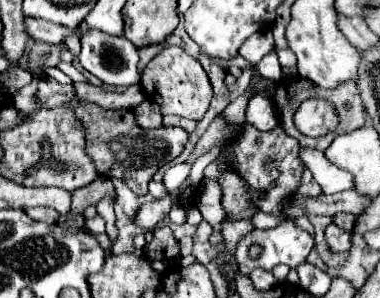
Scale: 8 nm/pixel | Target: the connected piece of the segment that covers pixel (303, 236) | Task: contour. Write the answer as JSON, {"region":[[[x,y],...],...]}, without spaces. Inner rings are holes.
{"region":[[[274,227],[274,229],[254,229],[246,233],[236,247],[236,261],[242,275],[250,275],[254,269],[272,271],[276,265],[284,263],[296,267],[312,251],[312,235],[300,227]],[[258,243],[264,251],[258,261],[248,257],[248,247]]]}

